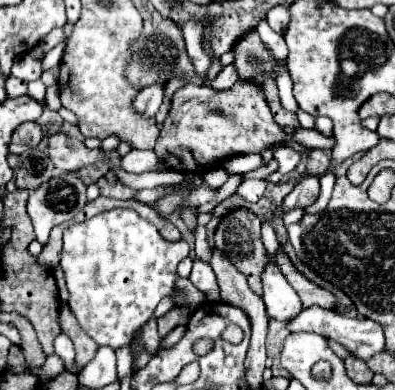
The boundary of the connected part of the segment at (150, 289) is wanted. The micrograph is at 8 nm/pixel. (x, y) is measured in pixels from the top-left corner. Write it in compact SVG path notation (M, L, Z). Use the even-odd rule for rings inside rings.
M133 210L101 212L83 224L73 224L63 232L61 268L65 272L69 306L91 340L113 350L131 344L135 332L153 316L163 296L175 296L185 306L185 296L177 294L177 264L189 256L185 240L167 242L157 228L139 218Z

